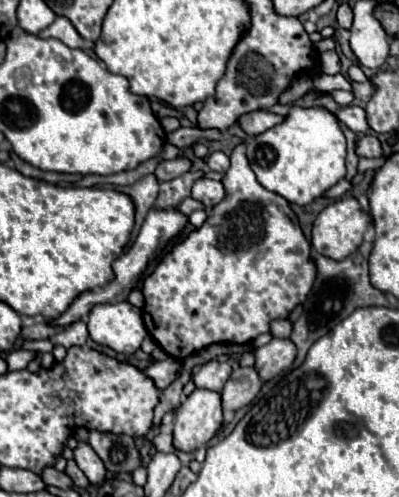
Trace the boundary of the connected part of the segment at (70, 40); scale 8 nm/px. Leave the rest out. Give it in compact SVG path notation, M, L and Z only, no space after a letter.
M58 16L48 28L44 28L38 36L42 36L42 38L58 38L58 40L62 40L66 46L70 46L70 48L80 48L82 46L82 36L76 32L76 28L70 24L70 20L68 18L64 18L64 16Z

